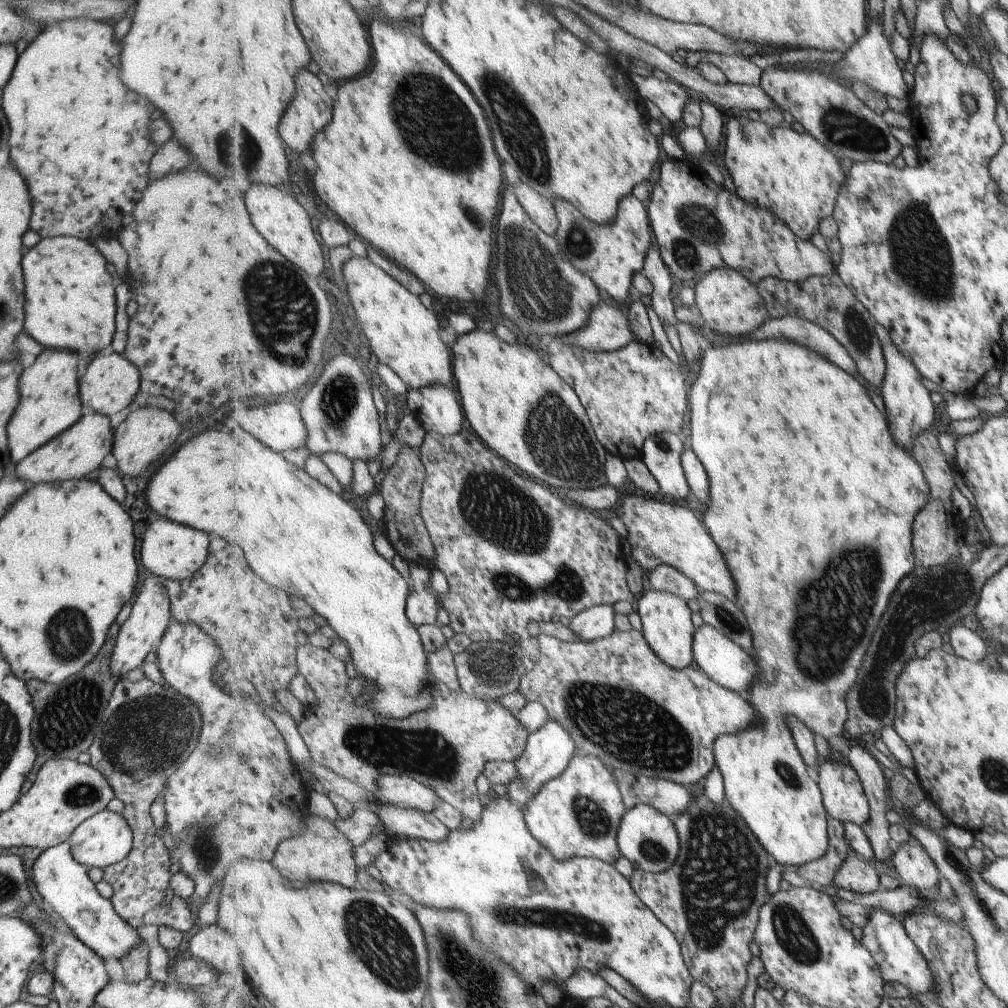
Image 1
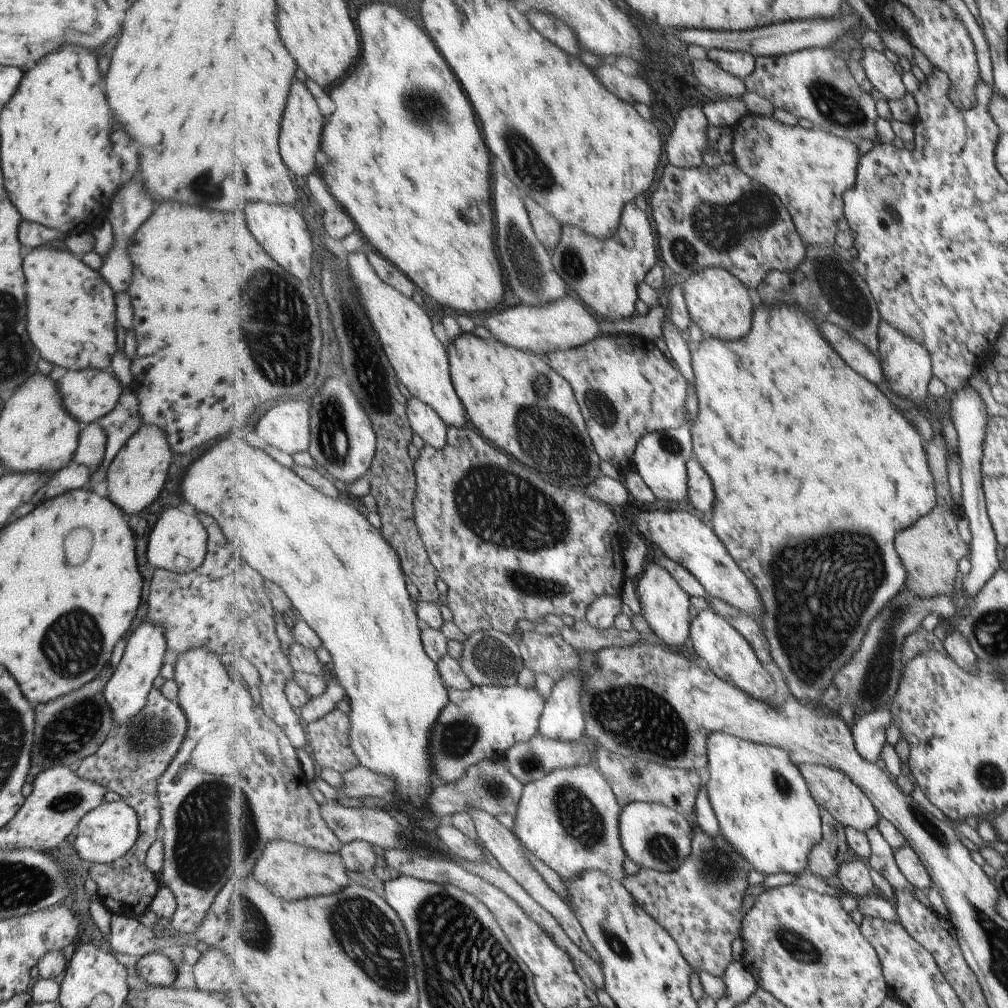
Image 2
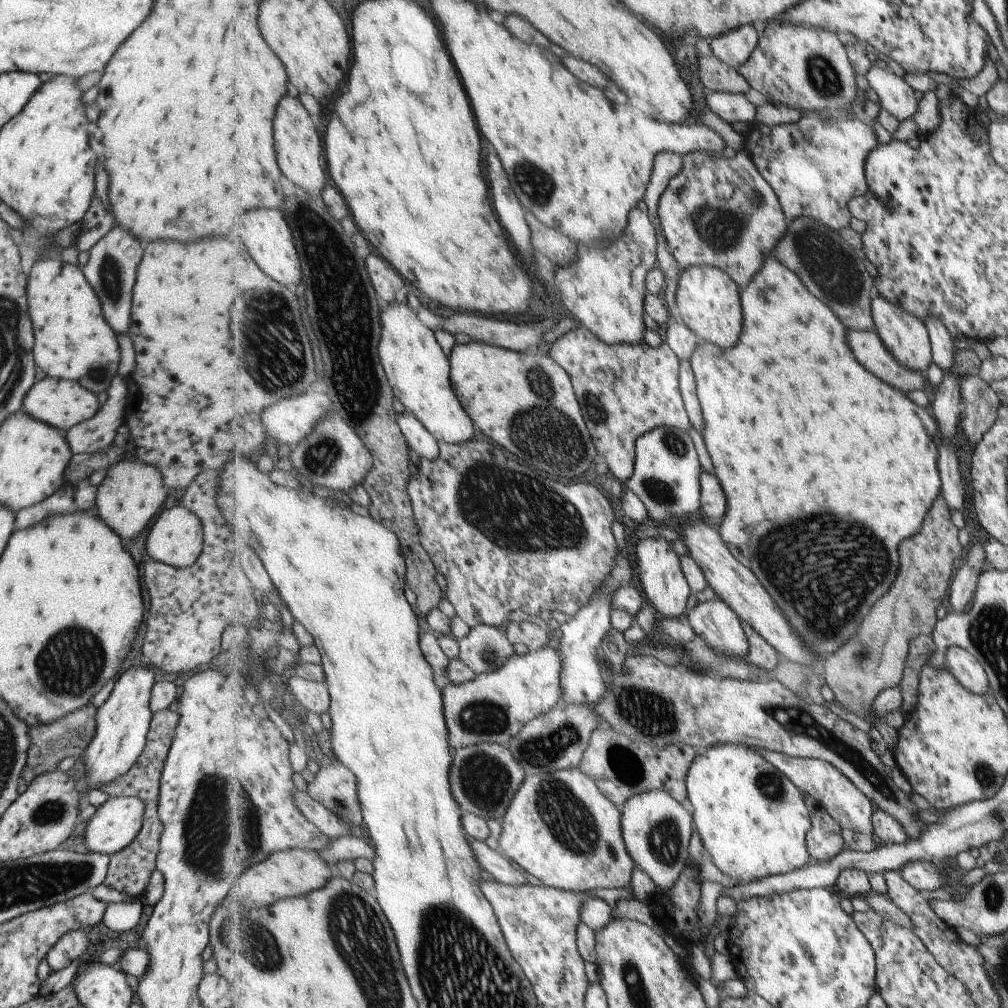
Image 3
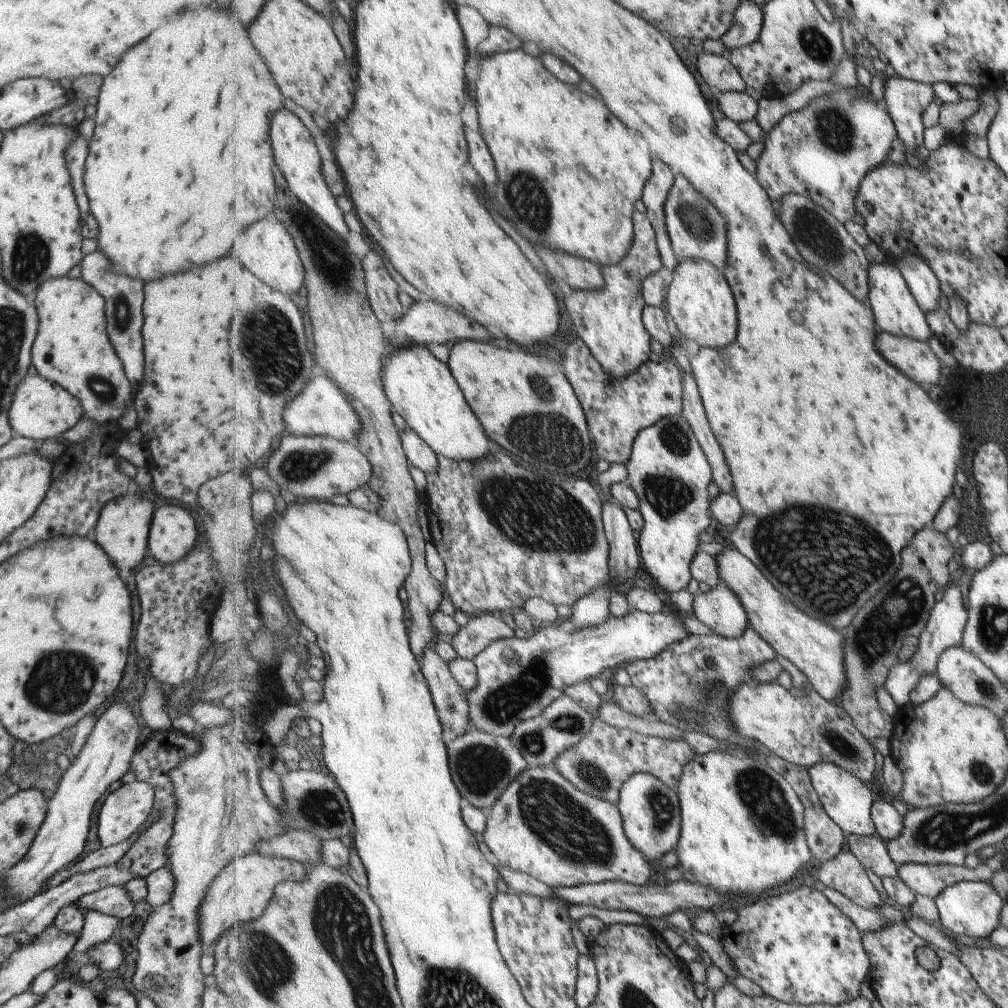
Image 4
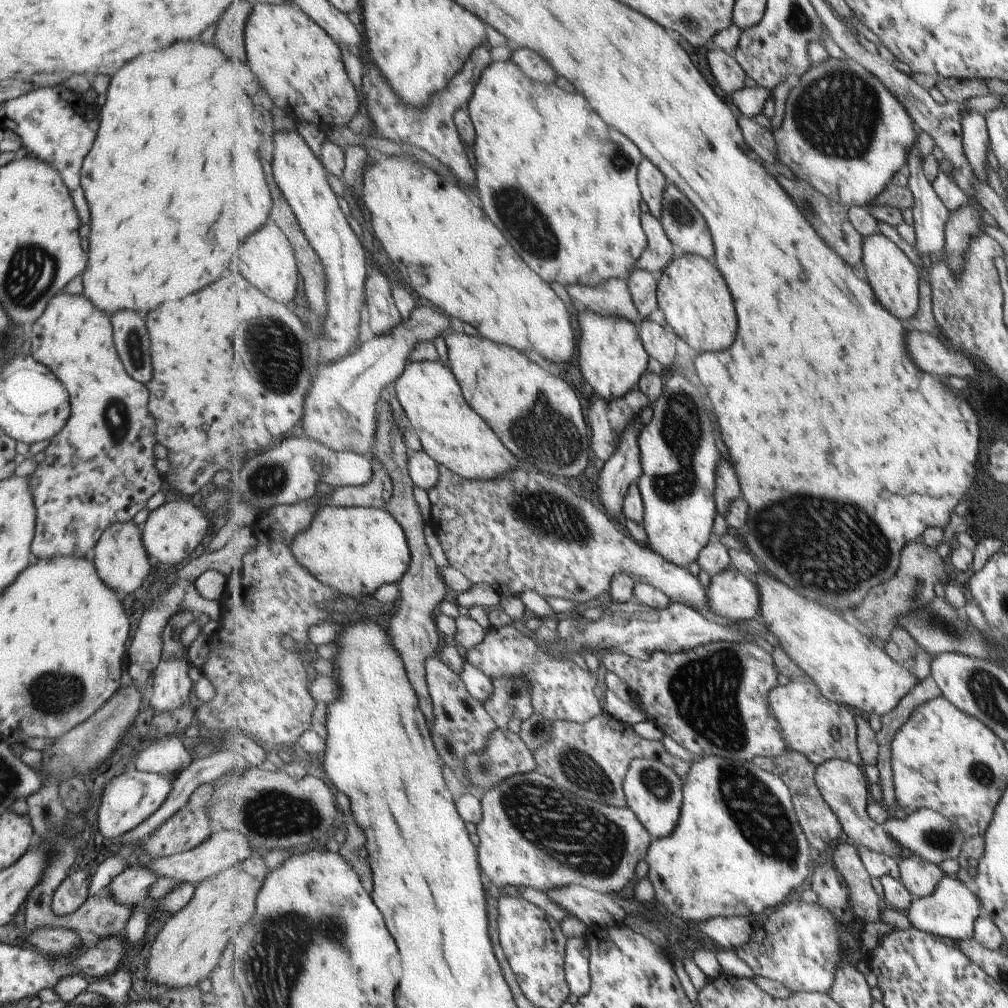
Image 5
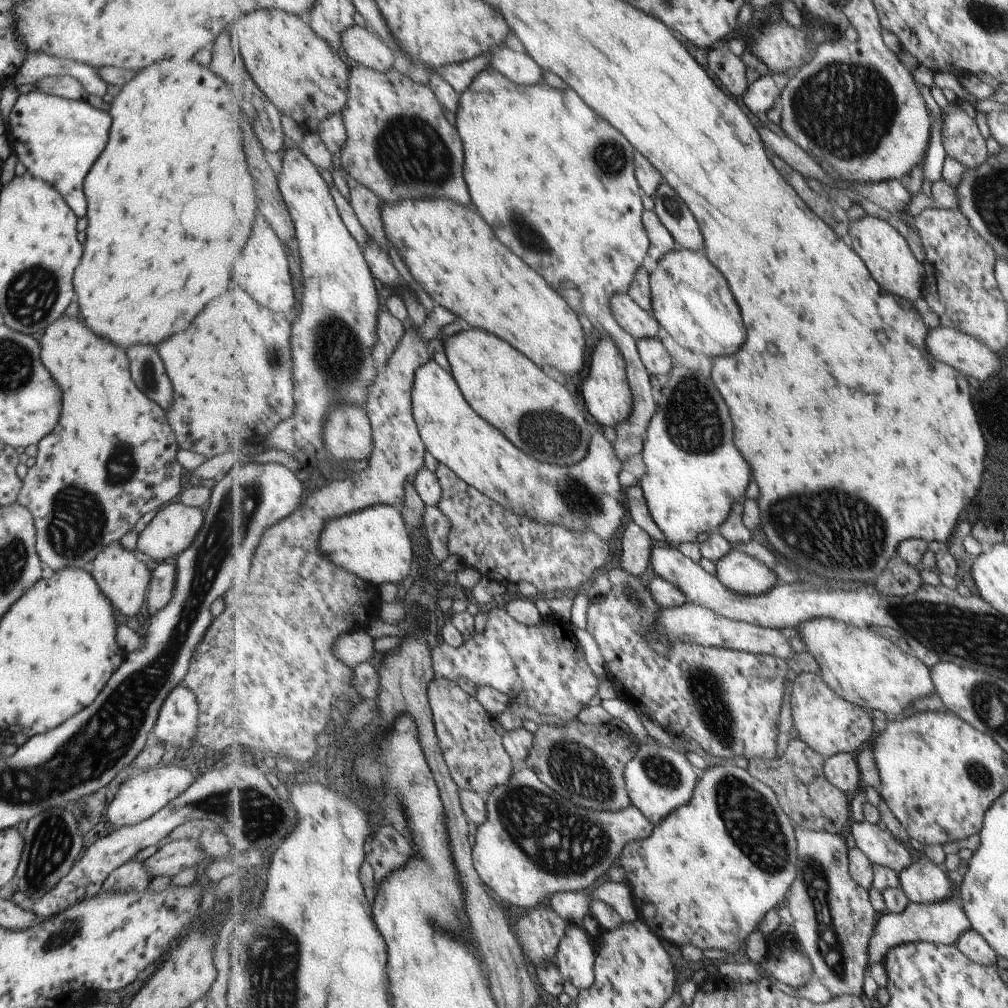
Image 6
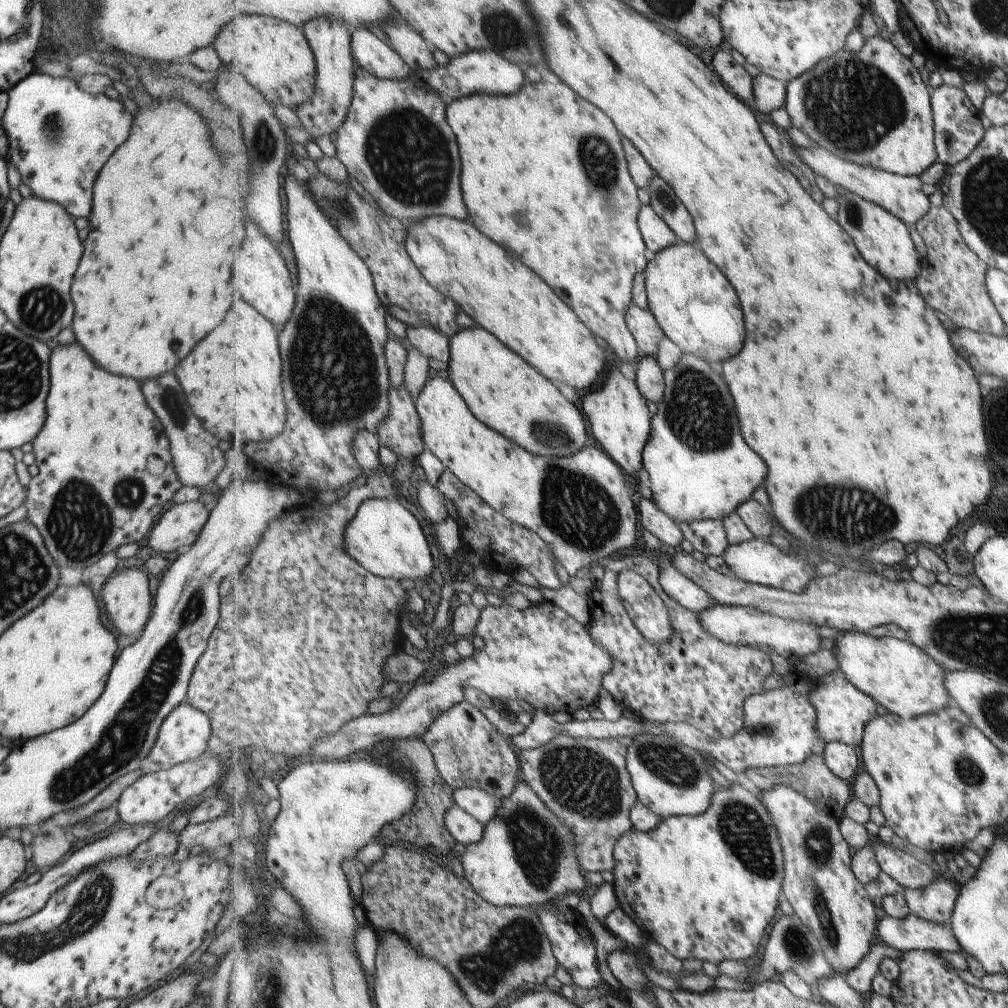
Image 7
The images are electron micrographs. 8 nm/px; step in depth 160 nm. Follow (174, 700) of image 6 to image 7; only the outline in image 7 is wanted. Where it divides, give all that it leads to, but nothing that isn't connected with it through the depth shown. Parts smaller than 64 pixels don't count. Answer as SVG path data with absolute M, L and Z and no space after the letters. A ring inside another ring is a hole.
M184 700L176 704L159 725L155 742L147 753L147 762L157 762L163 768L190 761L206 754L206 744L210 735L210 720L199 709L188 705Z

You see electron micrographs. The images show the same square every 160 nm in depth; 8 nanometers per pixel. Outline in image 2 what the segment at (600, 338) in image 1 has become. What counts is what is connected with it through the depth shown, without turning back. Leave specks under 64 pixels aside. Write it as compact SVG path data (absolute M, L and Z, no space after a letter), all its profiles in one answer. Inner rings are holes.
M577 296L566 297L561 301L545 306L519 306L487 318L489 330L497 338L509 346L533 350L544 357L552 352L566 351L583 346L596 338L603 336L599 320L591 314L588 306Z

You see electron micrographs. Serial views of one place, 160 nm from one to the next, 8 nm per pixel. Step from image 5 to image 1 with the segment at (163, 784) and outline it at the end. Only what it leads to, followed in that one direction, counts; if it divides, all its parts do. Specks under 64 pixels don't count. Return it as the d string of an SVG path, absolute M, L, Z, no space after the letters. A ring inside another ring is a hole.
M103 809L99 813L82 820L68 836L71 856L87 868L97 866L105 868L123 860L132 845L132 832L122 815Z

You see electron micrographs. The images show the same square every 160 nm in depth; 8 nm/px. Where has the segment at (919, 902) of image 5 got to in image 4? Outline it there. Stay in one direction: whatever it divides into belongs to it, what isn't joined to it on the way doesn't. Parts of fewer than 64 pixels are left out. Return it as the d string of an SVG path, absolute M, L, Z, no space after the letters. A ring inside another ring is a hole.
M961 880L943 888L933 898L933 902L938 912L937 926L941 931L949 935L986 940L989 934L999 927L999 912L1004 901L983 881Z

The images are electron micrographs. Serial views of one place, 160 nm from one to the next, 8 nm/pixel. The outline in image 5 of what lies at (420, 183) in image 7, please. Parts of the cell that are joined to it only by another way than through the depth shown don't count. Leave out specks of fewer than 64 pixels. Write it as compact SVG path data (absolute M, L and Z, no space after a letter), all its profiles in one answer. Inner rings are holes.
M491 44L477 47L462 68L462 72L455 76L447 89L442 93L438 93L432 99L432 104L425 111L422 109L411 109L405 105L400 100L401 97L394 93L392 87L387 86L387 80L382 75L382 72L377 67L370 66L364 77L364 91L366 92L366 103L370 106L370 115L374 118L376 136L394 141L399 141L399 138L407 138L409 142L415 142L415 144L421 142L425 148L429 144L427 150L431 154L435 154L439 160L447 162L447 166L453 168L453 172L465 184L473 184L477 176L475 176L475 170L471 166L469 152L463 146L463 140L461 140L461 136L457 132L455 114L459 113L463 106L467 106L467 102L470 102L483 71L494 62L491 50Z

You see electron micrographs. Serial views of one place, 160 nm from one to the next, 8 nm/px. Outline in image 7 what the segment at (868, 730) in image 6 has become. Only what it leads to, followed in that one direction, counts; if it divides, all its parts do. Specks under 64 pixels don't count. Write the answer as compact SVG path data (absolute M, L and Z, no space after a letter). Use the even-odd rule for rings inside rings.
M828 672L809 679L812 686L808 697L816 708L818 736L826 743L840 742L849 746L861 746L866 726L877 716L874 698L853 686L847 677L835 677Z

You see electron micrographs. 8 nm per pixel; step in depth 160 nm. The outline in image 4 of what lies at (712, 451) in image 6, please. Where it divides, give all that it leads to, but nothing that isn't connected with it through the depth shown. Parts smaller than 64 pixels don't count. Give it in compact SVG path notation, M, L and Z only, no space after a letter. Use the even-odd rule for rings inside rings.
M685 414L681 416L667 416L661 418L654 426L644 429L638 435L634 444L633 455L627 464L627 482L633 486L633 490L639 494L641 506L639 508L644 517L644 528L640 532L638 548L642 557L643 571L651 577L653 582L664 592L679 592L686 590L694 578L691 573L691 564L698 554L699 536L701 532L709 529L712 514L709 501L709 484L714 481L714 471L706 451L699 443L695 430L687 422Z

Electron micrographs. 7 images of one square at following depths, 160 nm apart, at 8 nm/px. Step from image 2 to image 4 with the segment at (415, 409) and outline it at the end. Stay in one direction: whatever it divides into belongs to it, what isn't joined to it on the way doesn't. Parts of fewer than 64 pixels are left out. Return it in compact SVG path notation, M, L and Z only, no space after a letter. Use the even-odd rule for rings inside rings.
M413 428L402 431L403 447L410 466L421 470L425 475L439 470L438 454Z

